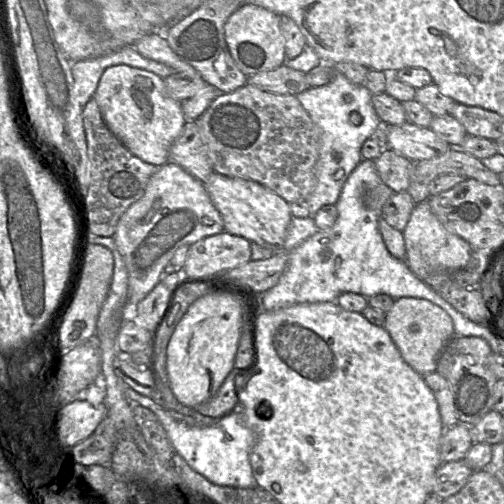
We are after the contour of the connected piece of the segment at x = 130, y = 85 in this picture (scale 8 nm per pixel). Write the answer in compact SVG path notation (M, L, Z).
M124 64L108 67L100 78L94 98L107 127L131 153L155 166L162 166L170 161L171 146L187 121L182 111L182 102L166 94L163 78L153 72Z

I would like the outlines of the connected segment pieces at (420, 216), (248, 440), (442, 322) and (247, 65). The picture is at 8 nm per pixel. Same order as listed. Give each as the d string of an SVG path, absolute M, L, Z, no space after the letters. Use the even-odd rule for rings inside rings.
M429 199L415 205L403 231L406 247L406 263L413 274L426 284L431 276L442 276L463 268L471 257L467 241L447 230L432 212Z
M124 382L124 394L130 408L143 406L152 411L164 427L171 443L184 458L189 466L210 482L237 488L255 488L257 482L253 476L250 463L251 448L253 446L253 433L245 425L244 417L238 407L233 414L209 427L192 427L172 418L165 410L161 409L152 398L139 394Z
M402 297L386 314L384 328L389 333L404 361L421 376L436 371L439 356L455 335L454 323L447 312L422 298Z
M248 2L240 5L226 21L224 33L232 58L247 76L275 69L287 60L279 15L263 6Z

